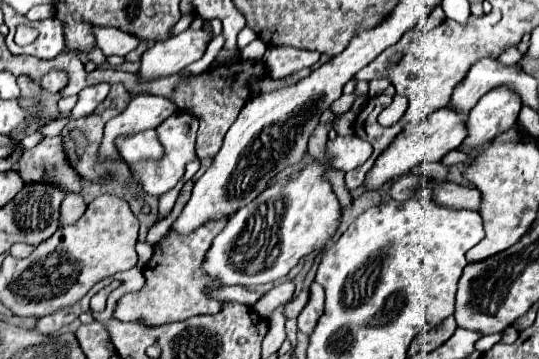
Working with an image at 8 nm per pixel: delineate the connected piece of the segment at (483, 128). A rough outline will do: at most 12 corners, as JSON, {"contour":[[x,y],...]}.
{"contour":[[492,89],[468,113],[462,145],[480,149],[516,123],[522,101]]}

